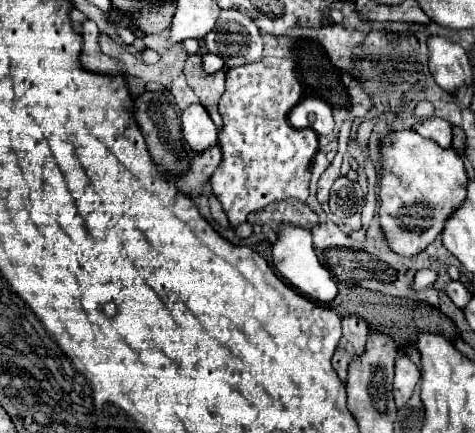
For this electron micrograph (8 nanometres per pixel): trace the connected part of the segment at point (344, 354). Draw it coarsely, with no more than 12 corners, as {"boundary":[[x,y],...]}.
{"boundary":[[343,317],[333,369],[347,381],[347,365],[363,353],[369,327]]}

